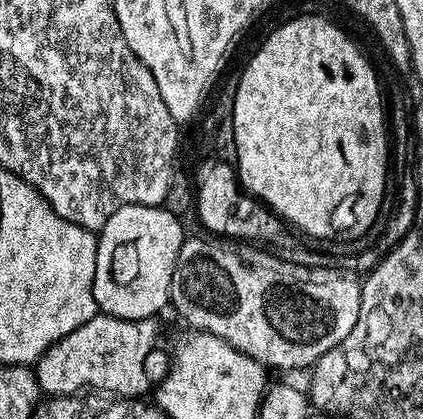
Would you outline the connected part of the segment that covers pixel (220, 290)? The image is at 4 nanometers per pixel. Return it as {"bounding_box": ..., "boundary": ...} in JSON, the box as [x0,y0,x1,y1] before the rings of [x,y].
{"bounding_box":[167,237,362,369],"boundary":[[[187,237],[181,242],[179,257],[175,257],[175,269],[171,273],[171,289],[167,294],[172,310],[177,310],[192,330],[205,331],[227,341],[239,349],[239,353],[259,361],[267,369],[312,368],[323,353],[339,345],[339,341],[355,329],[355,321],[359,321],[362,280],[349,273],[329,273],[322,277],[309,269],[276,266],[252,267],[247,260],[217,243]]]}

